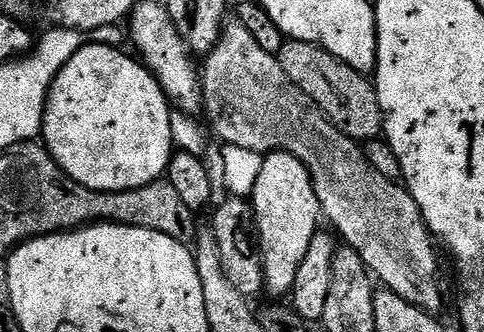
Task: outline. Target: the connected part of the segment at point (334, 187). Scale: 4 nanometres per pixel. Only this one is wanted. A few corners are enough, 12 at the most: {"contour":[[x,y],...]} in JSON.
{"contour":[[232,19],[203,58],[224,145],[289,153],[385,290],[439,314],[437,246],[403,184]]}

